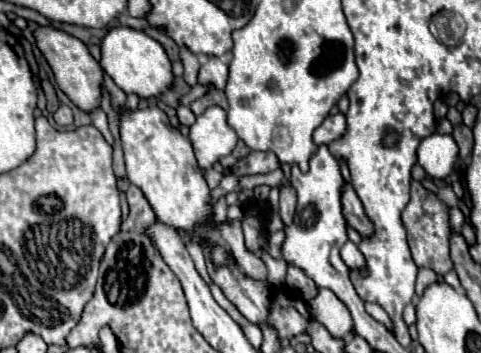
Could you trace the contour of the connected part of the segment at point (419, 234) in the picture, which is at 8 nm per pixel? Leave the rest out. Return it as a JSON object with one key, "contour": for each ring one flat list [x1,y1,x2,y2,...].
{"contour":[[412,180,410,186,410,202,402,212,402,222,408,232,408,246,412,250,412,258,416,266,426,266,432,268,436,274,446,274,454,268,452,258,450,258,450,208,448,204,438,198,434,192,426,190,420,182]]}

